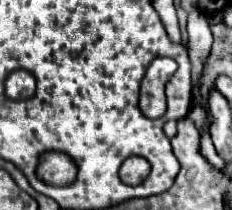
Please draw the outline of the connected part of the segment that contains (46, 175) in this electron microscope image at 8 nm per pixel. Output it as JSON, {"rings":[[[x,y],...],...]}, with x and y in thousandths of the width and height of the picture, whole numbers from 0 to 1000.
{"rings":[[[177,729],[177,786],[159,786],[159,833],[203,881],[297,881],[332,843],[332,786],[306,748],[272,729]]]}

